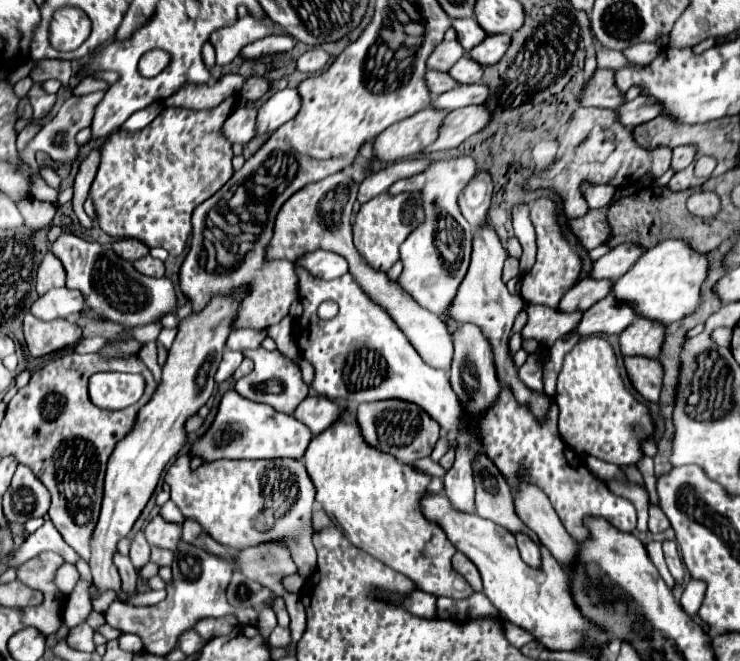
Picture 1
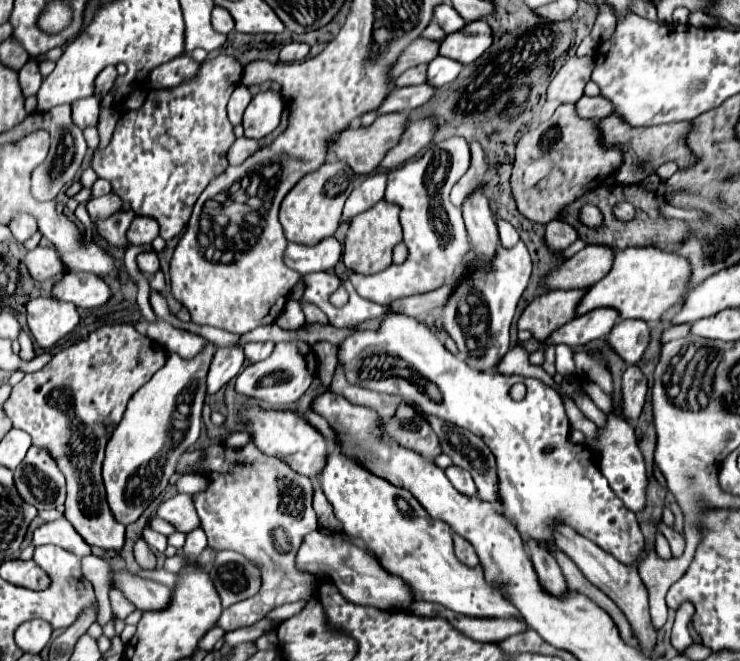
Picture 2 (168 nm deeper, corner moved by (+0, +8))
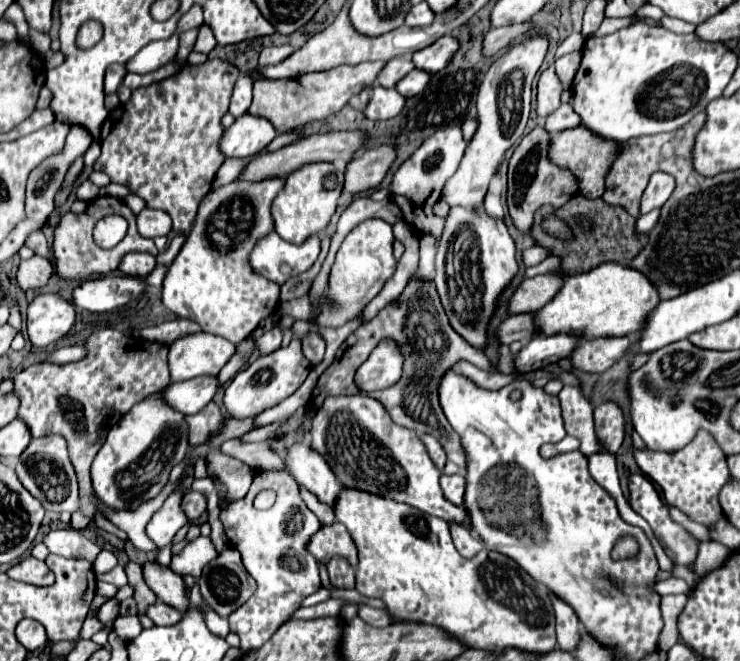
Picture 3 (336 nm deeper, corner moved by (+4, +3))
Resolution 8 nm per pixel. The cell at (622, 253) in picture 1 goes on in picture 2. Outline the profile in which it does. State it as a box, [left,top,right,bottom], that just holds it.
[542,246,614,290]

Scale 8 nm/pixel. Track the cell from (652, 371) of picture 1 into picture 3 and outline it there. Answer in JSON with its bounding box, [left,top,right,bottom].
[594,401,626,453]

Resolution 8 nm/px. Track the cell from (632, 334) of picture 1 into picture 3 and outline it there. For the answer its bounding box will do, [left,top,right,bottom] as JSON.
[572,337,630,373]

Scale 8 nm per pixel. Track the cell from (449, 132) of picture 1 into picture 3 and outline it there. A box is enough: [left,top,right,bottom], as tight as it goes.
[344,145,396,195]

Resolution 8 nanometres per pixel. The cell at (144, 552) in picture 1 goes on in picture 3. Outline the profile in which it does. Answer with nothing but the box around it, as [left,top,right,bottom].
[142,561,188,611]

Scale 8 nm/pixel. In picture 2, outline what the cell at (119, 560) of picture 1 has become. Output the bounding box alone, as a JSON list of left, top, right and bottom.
[4,324,168,550]

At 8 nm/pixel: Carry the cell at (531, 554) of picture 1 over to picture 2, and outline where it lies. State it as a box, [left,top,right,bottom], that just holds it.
[528,540,570,594]

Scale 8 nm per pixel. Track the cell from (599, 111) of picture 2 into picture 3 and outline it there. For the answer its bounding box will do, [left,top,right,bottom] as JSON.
[546,105,582,133]

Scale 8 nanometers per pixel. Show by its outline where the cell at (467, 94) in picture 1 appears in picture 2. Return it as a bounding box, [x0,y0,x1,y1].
[378,84,434,114]

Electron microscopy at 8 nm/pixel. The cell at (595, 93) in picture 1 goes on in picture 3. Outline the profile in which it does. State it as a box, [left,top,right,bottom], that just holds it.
[538,67,562,117]

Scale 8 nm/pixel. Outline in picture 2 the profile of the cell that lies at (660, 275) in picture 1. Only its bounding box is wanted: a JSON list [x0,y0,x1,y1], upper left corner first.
[576,248,690,320]

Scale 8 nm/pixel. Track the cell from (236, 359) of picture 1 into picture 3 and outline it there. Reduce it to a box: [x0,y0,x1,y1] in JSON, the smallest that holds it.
[164,375,220,415]

